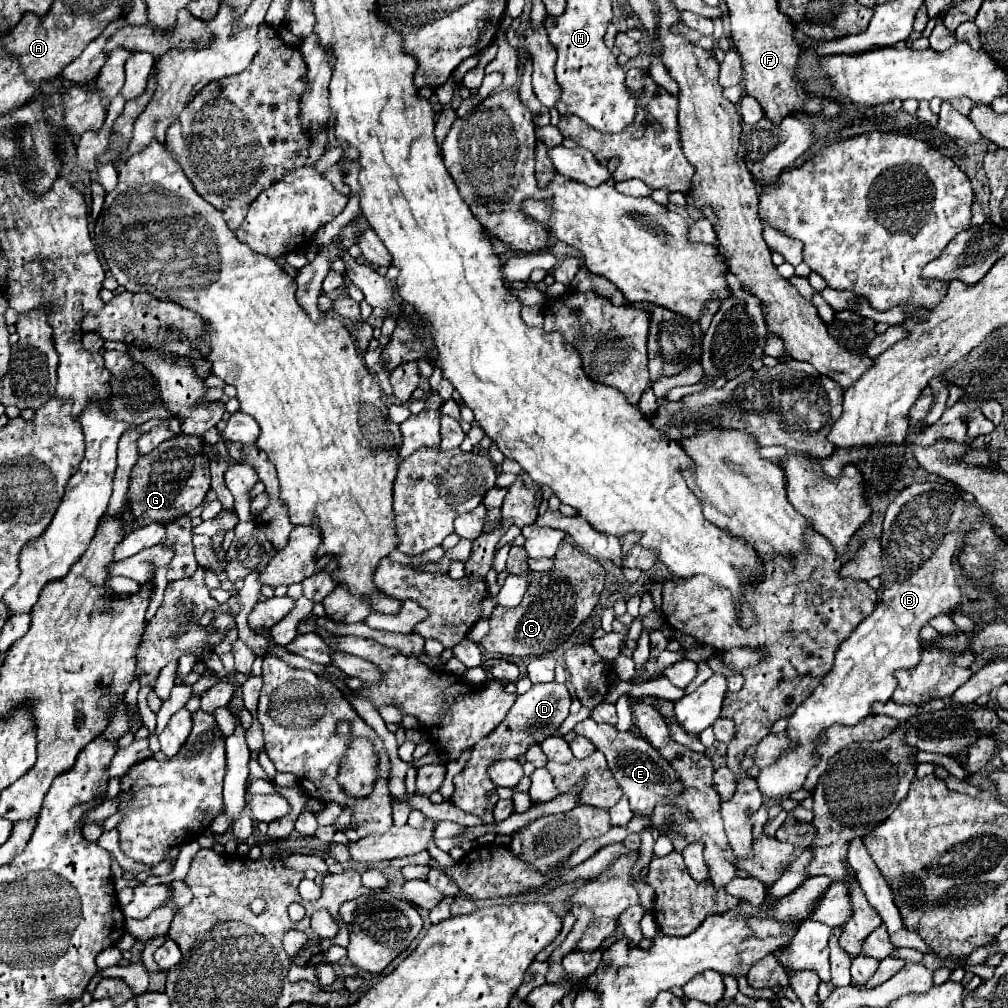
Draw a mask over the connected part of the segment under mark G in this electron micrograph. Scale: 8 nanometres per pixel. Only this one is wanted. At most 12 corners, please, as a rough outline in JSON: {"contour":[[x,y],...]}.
{"contour":[[179,435],[131,471],[137,527],[203,503],[211,475],[197,437]]}

